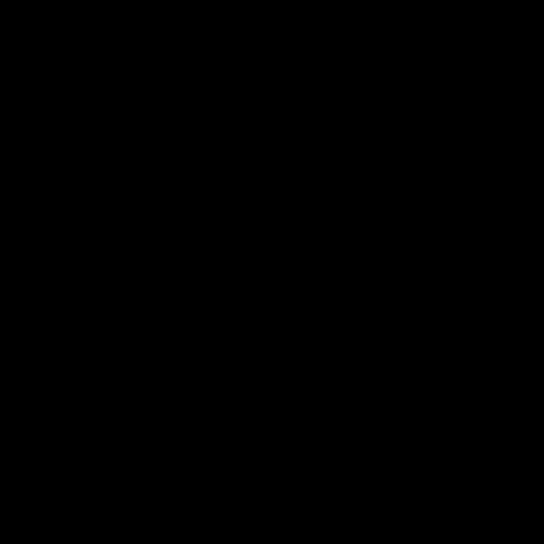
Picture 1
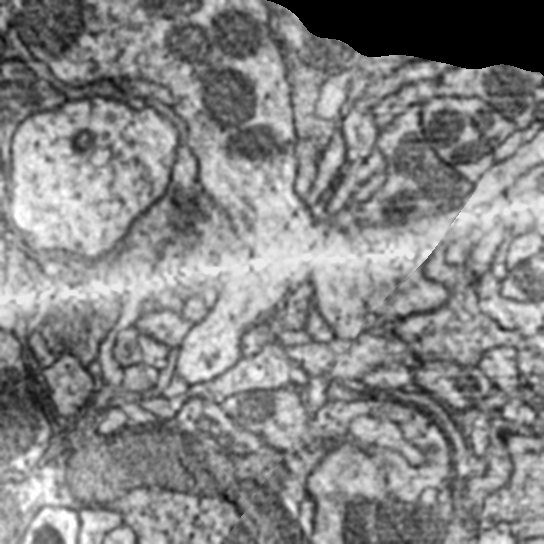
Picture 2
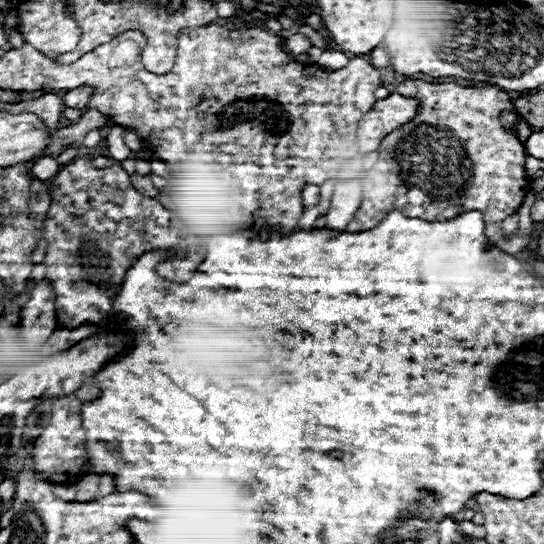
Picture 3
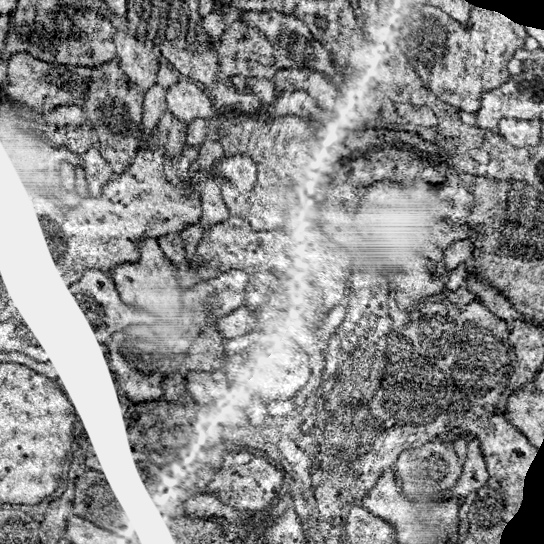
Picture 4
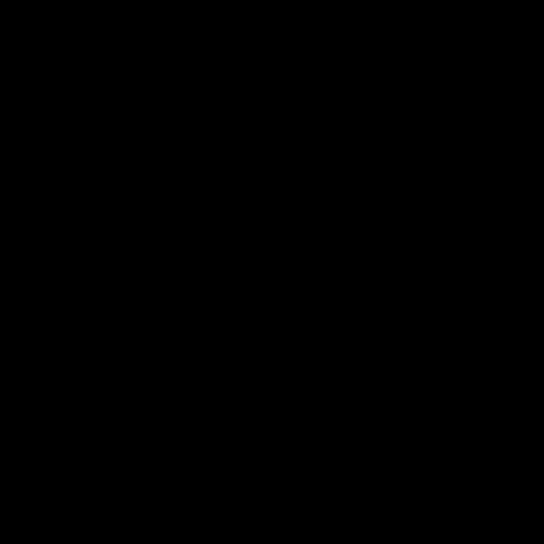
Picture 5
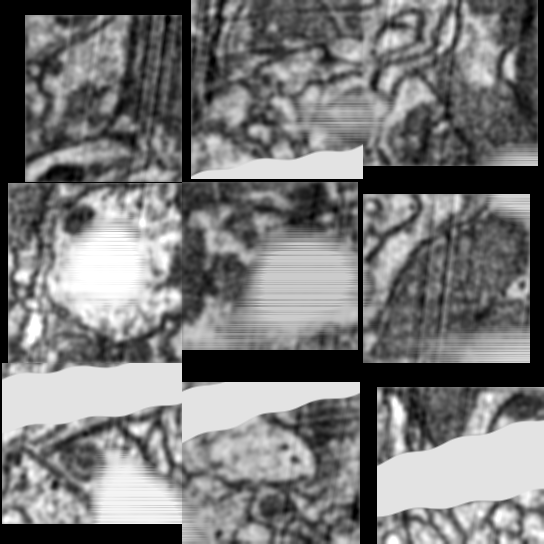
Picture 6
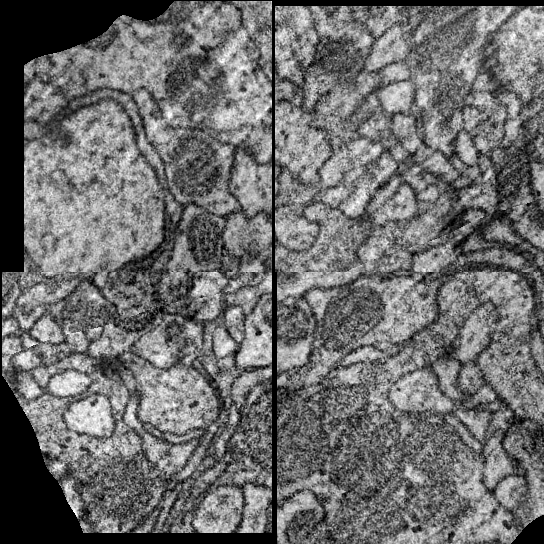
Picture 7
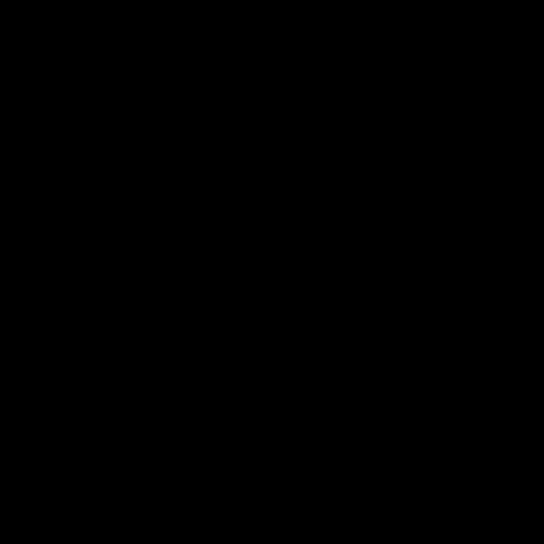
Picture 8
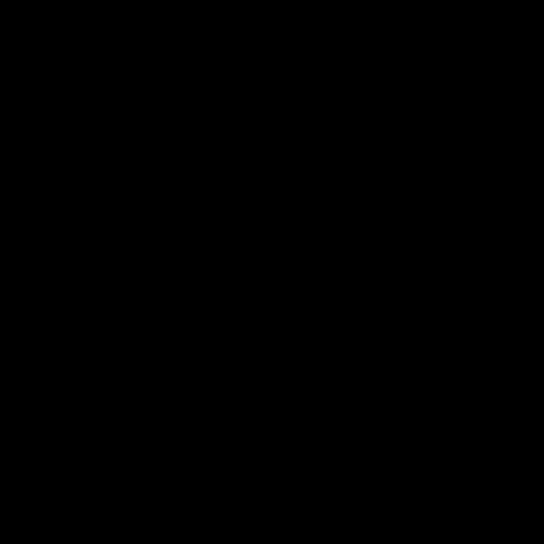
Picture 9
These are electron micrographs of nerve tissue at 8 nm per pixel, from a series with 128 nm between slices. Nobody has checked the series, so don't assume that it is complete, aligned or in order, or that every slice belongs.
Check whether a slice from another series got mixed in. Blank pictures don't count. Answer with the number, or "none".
3

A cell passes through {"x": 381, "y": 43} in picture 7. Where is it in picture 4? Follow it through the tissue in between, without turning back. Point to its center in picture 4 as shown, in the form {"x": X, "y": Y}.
{"x": 137, "y": 60}

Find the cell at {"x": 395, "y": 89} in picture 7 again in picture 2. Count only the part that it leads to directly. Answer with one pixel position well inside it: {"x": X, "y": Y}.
{"x": 457, "y": 253}

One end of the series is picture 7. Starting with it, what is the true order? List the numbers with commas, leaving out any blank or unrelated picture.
7, 4, 2, 6

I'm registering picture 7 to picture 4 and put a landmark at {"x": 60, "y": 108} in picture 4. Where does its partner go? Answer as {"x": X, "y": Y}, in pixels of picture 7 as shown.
{"x": 314, "y": 23}

